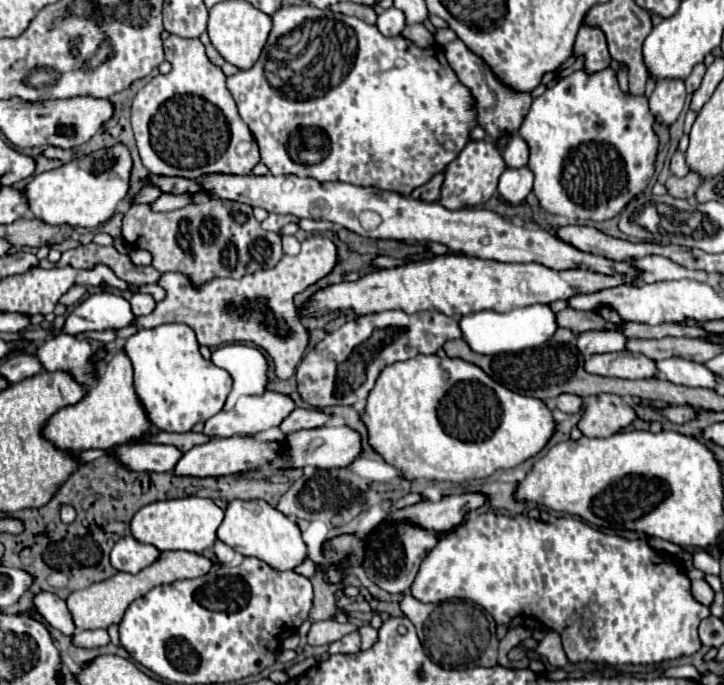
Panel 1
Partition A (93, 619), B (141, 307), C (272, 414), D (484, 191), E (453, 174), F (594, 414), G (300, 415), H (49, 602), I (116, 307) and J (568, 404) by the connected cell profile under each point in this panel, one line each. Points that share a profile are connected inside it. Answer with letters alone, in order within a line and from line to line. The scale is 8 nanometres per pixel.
A
B
C
D E
F
G
H
I
J

